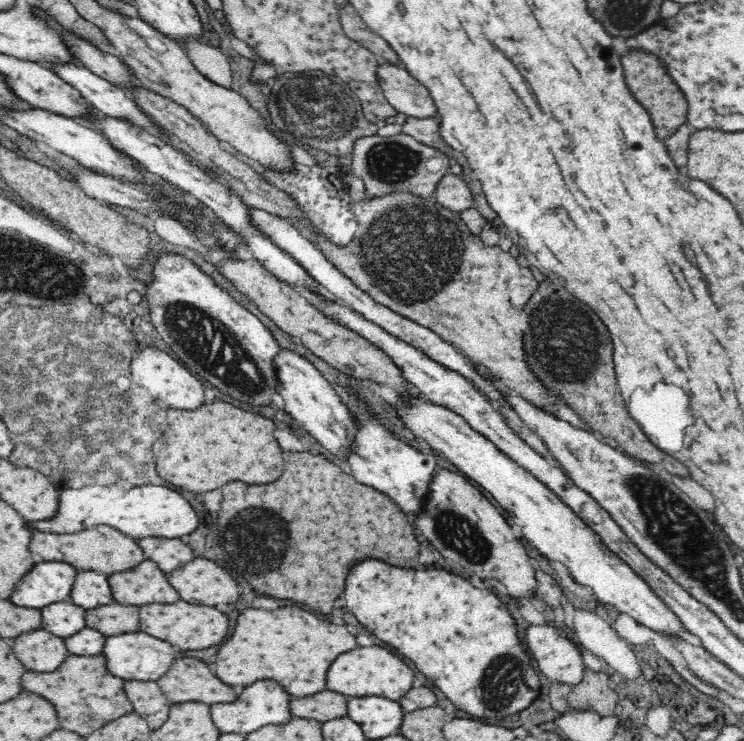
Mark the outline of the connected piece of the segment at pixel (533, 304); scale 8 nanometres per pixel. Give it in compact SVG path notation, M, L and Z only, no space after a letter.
M546 278L539 282L538 288L530 297L530 302L526 304L526 314L530 314L530 320L527 319L528 329L522 330L524 344L528 346L526 348L526 363L528 363L530 371L534 372L534 375L538 376L538 379L545 385L545 388L548 388L551 394L560 395L563 398L562 403L572 408L582 419L586 419L590 428L598 432L602 438L612 438L622 449L626 450L626 454L629 456L641 461L656 463L674 476L688 477L689 470L686 466L652 444L638 422L627 412L621 391L616 386L610 334L608 334L606 326L600 322L600 318L594 314L594 310L590 310L584 302L580 302L572 294L568 294L564 287L552 284L550 279Z

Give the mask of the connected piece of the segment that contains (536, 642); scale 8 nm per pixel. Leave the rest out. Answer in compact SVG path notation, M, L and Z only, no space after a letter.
M547 624L530 625L526 629L526 644L549 680L571 687L582 682L587 666L581 650L562 631Z

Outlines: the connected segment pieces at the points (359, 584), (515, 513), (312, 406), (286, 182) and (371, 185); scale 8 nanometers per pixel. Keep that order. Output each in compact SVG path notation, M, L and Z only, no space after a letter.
M364 560L360 564L356 564L348 578L346 578L346 588L344 588L344 598L346 598L346 606L350 608L350 612L374 634L378 636L380 640L388 642L390 646L394 646L400 654L404 654L406 658L410 658L416 668L420 668L420 672L424 672L424 676L428 680L432 680L444 694L446 698L450 698L460 710L466 710L468 714L472 716L478 716L478 718L504 718L509 714L514 714L528 708L534 698L540 694L540 683L534 668L532 667L532 660L530 656L526 654L520 638L518 638L518 630L516 630L516 622L512 618L512 614L508 612L506 604L502 604L492 592L484 590L484 588L474 588L470 584L470 580L462 578L462 576L456 576L448 570L406 570L406 568L398 568L398 566L390 566L382 560Z
M420 395L401 396L406 407L397 410L398 418L410 428L413 435L424 439L436 452L444 455L457 472L475 480L483 486L494 500L506 510L508 520L520 537L549 560L562 562L578 584L588 586L603 603L614 605L620 613L629 614L640 624L654 632L667 636L682 636L687 628L678 620L674 611L654 594L650 585L639 577L616 553L571 508L562 502L530 471L516 464L488 438L472 430L472 427L459 414L445 407L434 405Z
M279 348L274 355L273 366L278 377L276 391L286 403L285 411L292 415L293 420L304 426L304 430L322 447L332 454L347 456L349 447L354 444L354 438L356 438L356 419L349 413L335 386L330 384L308 359L286 348Z
M299 163L294 164L295 170L288 172L274 171L267 169L263 177L270 185L288 193L300 207L302 215L312 221L316 231L324 237L330 238L332 243L346 246L353 240L358 228L358 221L355 218L353 201L348 194L347 186L342 175L336 170L322 168L320 164L306 166Z
M404 132L390 136L372 136L358 138L352 149L352 171L361 178L365 194L381 197L396 191L408 191L422 198L433 198L439 180L450 173L449 157L441 150L418 142Z

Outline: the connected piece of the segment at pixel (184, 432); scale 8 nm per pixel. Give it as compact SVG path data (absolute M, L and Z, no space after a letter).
M214 400L206 402L198 410L168 410L170 430L164 432L164 444L154 444L156 450L156 466L158 474L184 490L192 492L208 492L228 484L228 480L244 480L248 484L268 484L274 482L282 474L282 450L274 438L274 422L256 416L254 412L240 410L228 402Z

